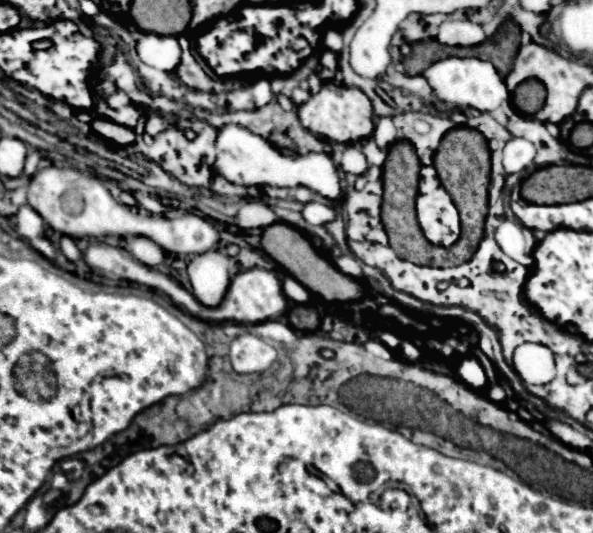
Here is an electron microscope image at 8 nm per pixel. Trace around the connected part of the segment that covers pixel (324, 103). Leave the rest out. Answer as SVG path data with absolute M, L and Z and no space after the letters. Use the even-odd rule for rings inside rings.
M326 81L316 95L310 95L310 99L298 107L298 113L300 113L302 125L312 135L320 139L330 139L336 143L358 143L368 139L374 131L370 99L360 89L336 85L332 81Z

